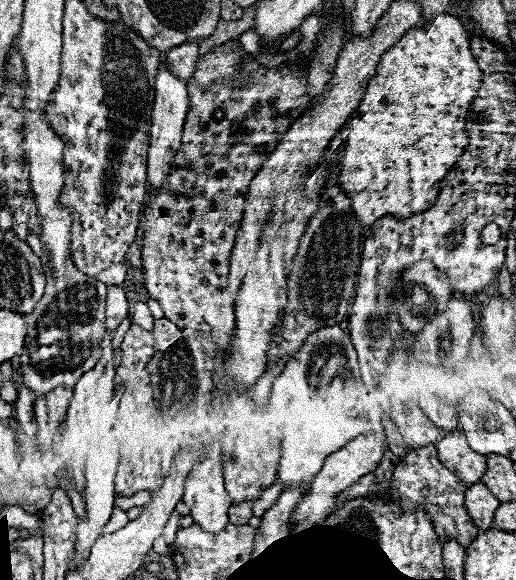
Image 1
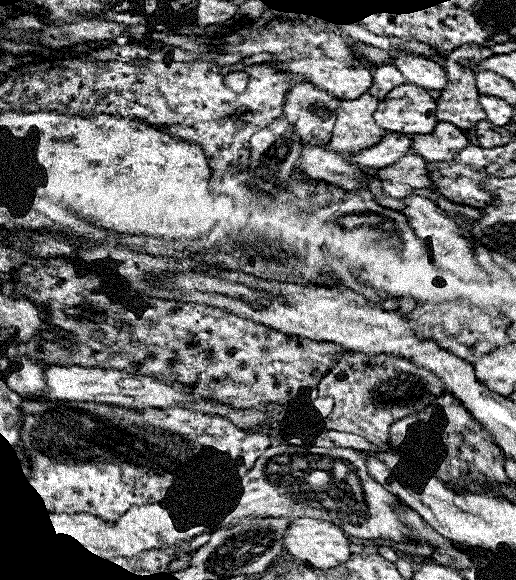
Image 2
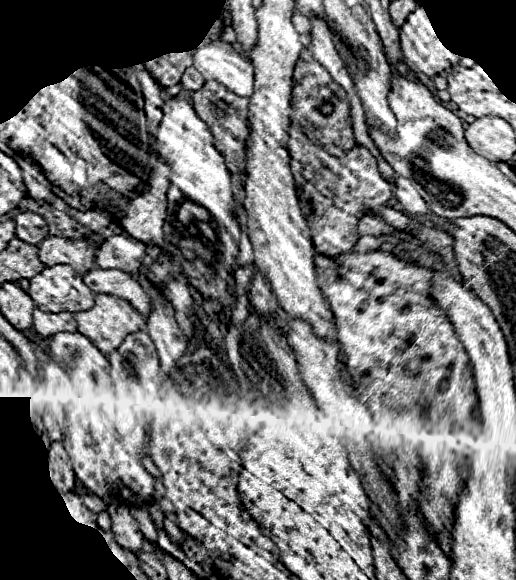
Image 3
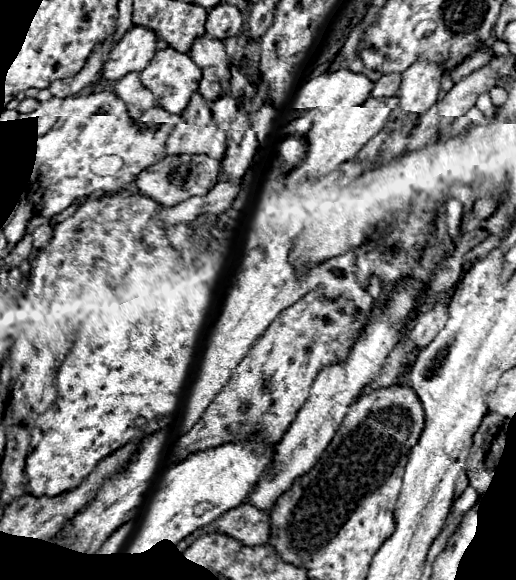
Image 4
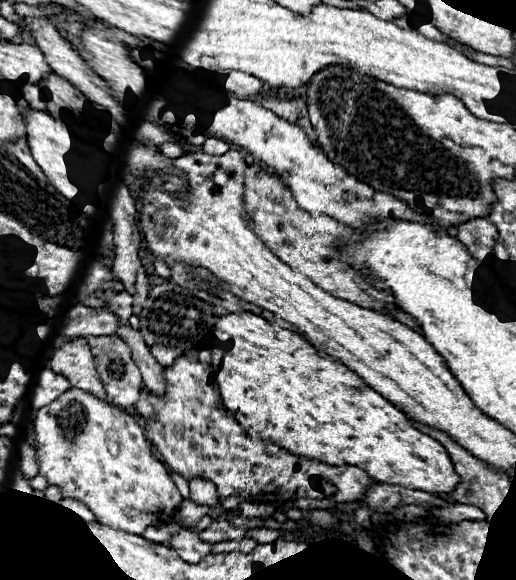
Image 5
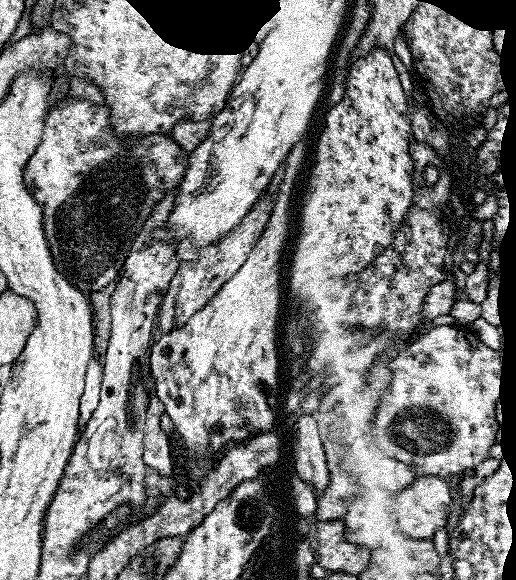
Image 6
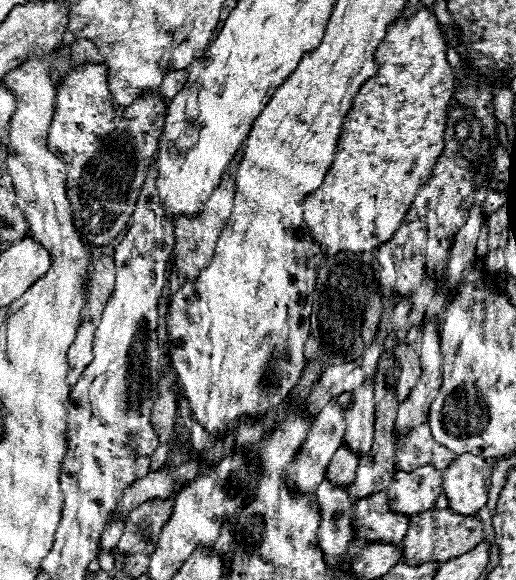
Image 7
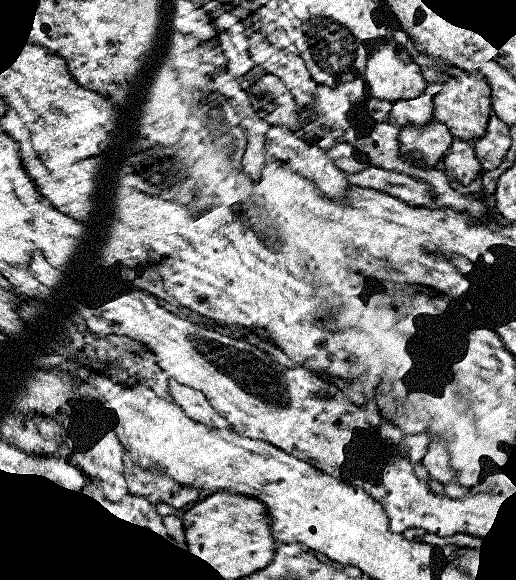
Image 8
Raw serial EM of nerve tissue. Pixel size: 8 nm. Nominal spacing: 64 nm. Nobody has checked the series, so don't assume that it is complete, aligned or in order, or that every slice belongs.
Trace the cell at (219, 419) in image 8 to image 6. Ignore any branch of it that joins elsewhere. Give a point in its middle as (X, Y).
(90, 402)

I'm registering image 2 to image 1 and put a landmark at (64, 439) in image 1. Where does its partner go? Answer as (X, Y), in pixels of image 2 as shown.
(430, 513)

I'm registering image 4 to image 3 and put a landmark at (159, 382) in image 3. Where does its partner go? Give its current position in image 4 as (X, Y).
(187, 198)

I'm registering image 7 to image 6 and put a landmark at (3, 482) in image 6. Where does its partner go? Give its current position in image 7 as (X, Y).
(10, 431)

